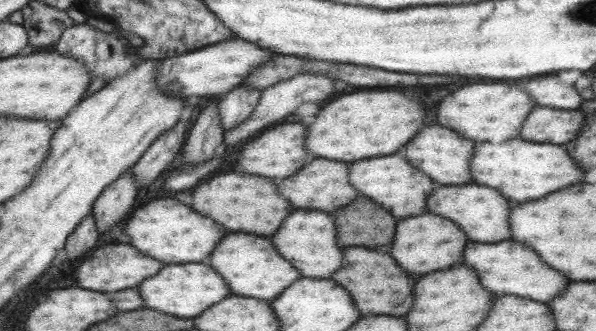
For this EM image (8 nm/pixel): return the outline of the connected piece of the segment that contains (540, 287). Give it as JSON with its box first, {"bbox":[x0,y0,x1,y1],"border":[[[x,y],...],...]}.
{"bbox":[462,238,568,302],"border":[[[512,238],[490,244],[470,241],[466,244],[462,258],[464,258],[464,264],[476,270],[482,286],[498,296],[516,294],[538,302],[550,302],[556,294],[564,292],[568,284],[568,280],[560,272],[550,270],[550,266],[546,266],[538,258],[538,254],[534,254],[534,250],[530,250],[526,244],[520,244]]]}

